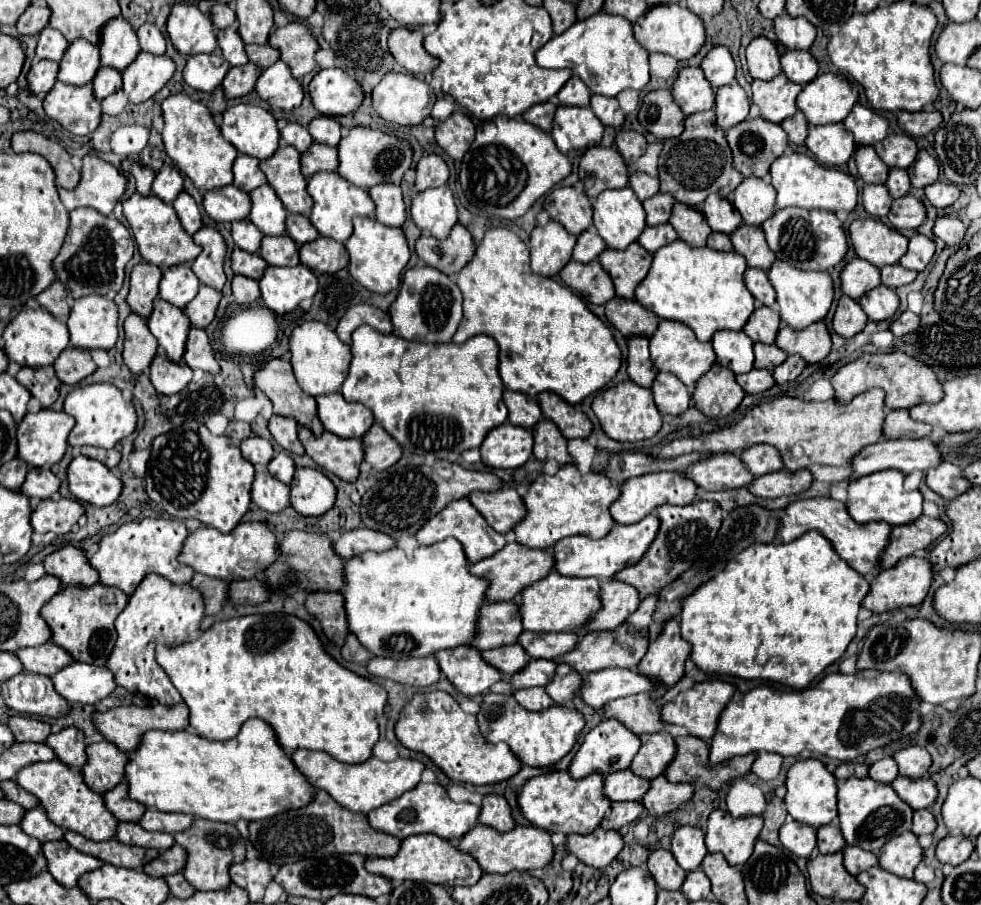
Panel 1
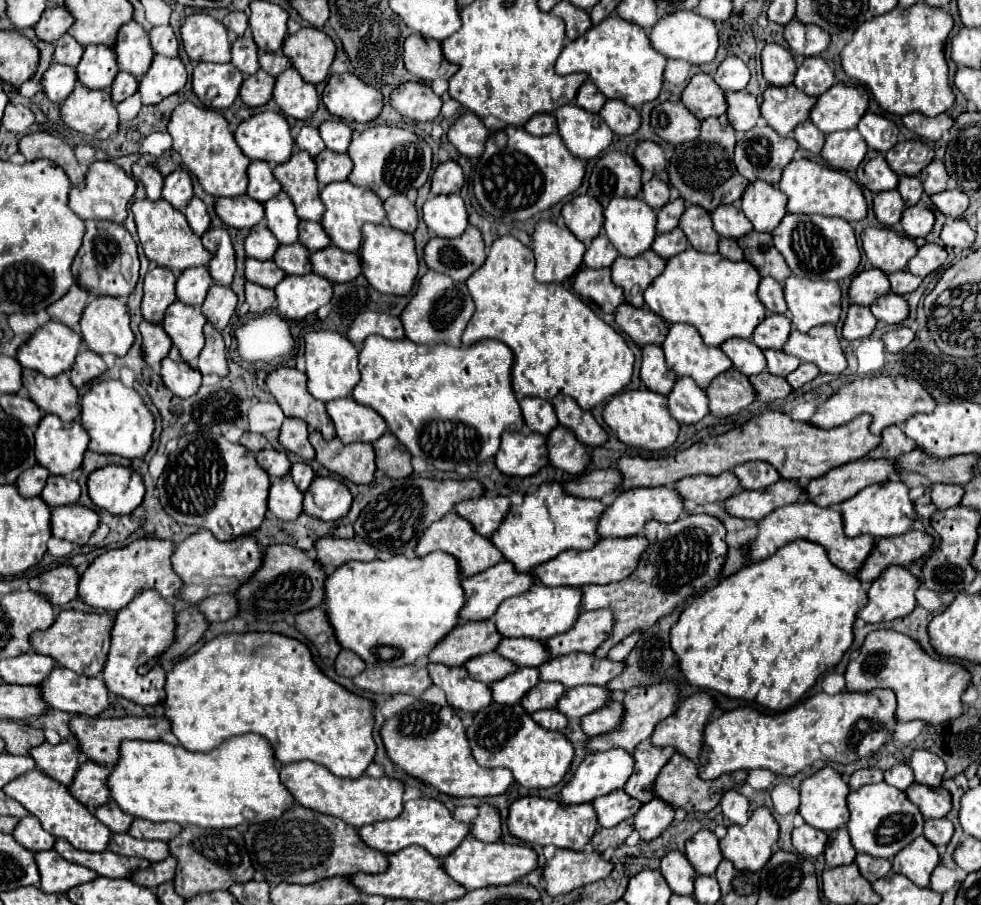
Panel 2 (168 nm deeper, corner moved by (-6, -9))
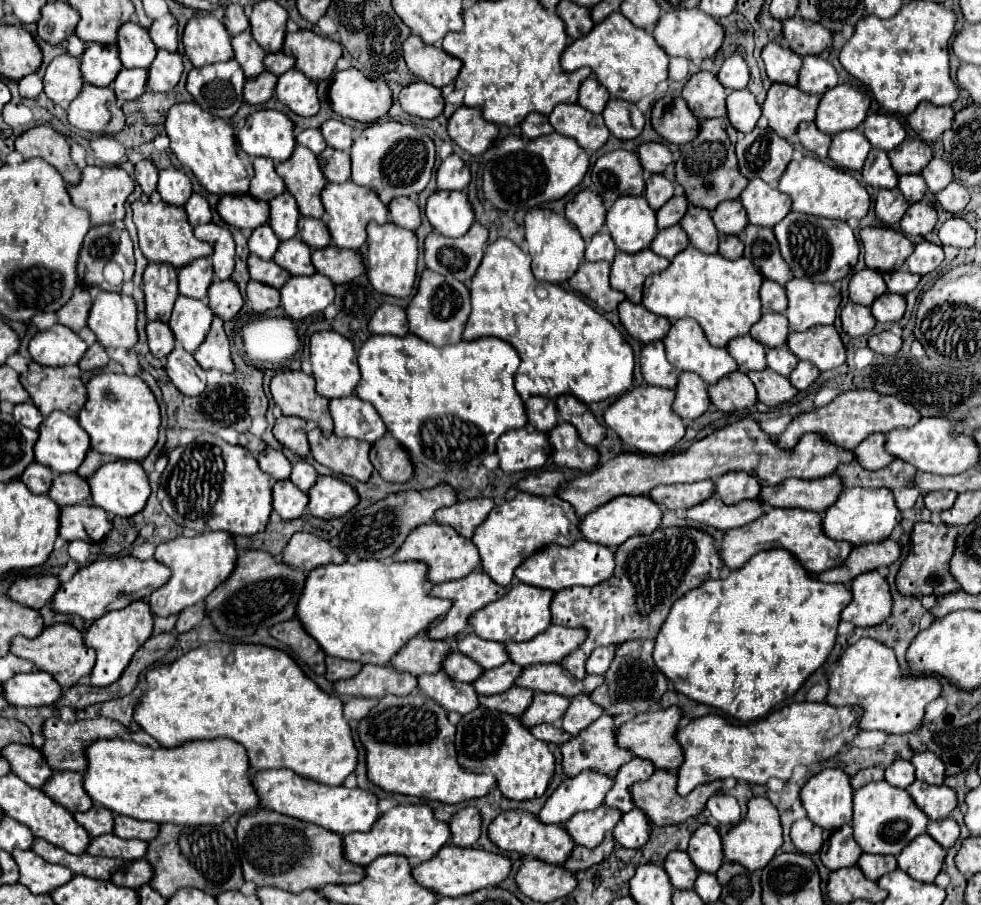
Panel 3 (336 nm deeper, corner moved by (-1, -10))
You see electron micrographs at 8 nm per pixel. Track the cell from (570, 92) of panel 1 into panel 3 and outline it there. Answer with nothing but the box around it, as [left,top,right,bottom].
[577,76,609,114]

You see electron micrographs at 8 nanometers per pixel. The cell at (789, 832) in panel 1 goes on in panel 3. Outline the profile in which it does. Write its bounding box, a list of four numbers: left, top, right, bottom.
[791,818,823,854]

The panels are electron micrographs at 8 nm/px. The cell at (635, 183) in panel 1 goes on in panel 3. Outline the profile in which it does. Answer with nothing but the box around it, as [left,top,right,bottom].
[645,174,673,210]

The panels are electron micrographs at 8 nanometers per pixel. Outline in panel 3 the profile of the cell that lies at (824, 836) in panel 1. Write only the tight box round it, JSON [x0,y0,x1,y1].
[821,824,861,872]

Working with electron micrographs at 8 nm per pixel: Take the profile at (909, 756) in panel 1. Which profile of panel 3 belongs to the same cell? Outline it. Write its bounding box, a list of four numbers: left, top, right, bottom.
[911,752,945,784]

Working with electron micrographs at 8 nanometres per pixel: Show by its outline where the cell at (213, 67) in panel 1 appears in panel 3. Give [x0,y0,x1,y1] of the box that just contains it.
[187,60,245,120]

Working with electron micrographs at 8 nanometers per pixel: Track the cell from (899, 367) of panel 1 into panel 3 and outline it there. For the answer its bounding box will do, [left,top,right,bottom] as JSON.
[777,388,921,450]

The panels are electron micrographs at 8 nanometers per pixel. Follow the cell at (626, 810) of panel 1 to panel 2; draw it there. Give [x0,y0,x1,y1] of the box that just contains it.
[590,821,632,853]

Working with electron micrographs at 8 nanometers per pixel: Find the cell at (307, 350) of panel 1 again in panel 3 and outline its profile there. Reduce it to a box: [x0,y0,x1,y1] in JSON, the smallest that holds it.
[309,330,359,399]

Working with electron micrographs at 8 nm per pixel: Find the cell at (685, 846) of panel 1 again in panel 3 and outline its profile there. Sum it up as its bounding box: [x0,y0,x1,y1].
[687,824,723,874]

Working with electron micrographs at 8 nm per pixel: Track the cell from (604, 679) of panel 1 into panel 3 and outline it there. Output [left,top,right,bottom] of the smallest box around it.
[523,694,569,726]

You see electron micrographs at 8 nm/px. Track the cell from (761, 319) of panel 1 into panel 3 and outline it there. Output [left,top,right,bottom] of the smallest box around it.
[749,312,787,348]

